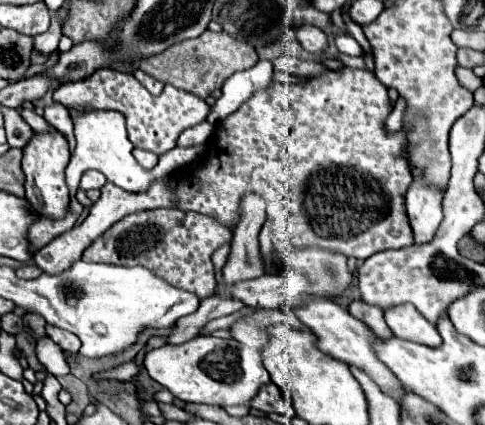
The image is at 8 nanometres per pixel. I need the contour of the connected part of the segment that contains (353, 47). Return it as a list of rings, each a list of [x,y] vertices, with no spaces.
[[[346,33],[336,35],[336,37],[334,37],[334,43],[336,43],[336,47],[338,47],[340,53],[362,57],[362,47],[360,47],[360,45],[350,37],[350,35],[346,35]]]

